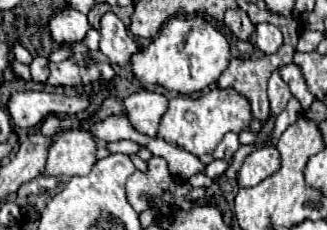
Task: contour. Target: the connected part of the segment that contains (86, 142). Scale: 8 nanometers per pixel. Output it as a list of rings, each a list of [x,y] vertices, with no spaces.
[[[85,131],[61,133],[47,149],[43,175],[51,175],[57,179],[87,175],[97,161],[95,149],[95,139]]]

